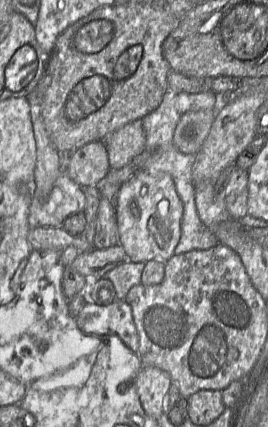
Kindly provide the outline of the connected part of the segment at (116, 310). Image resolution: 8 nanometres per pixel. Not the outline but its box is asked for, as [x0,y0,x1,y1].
[76,300,139,352]

